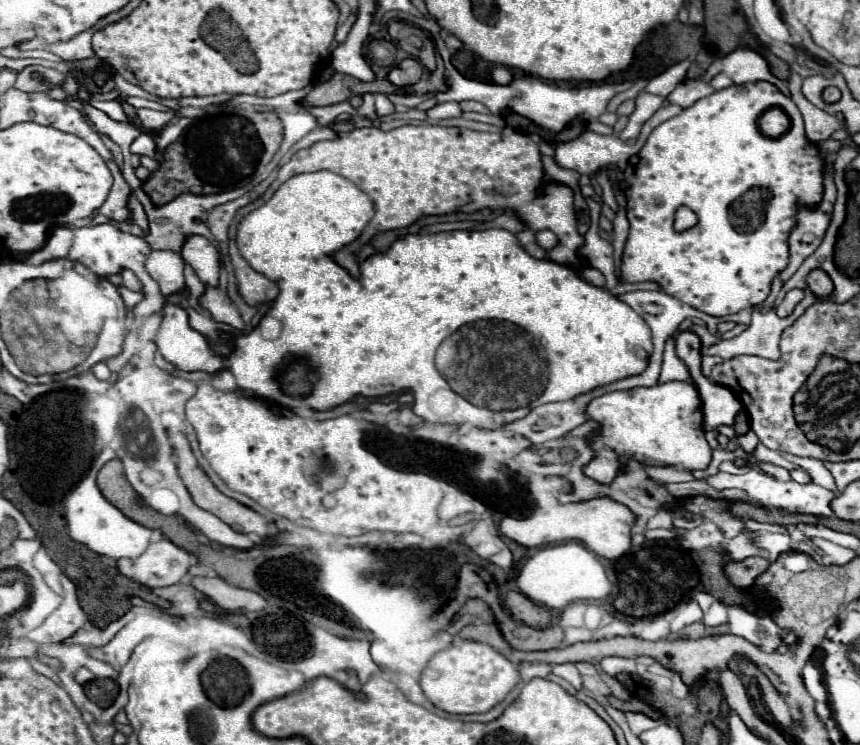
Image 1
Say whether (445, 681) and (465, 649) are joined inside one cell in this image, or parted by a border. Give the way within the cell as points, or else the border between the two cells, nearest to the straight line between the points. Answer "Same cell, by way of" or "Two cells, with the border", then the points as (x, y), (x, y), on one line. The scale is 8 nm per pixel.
Same cell, by way of (452, 676)

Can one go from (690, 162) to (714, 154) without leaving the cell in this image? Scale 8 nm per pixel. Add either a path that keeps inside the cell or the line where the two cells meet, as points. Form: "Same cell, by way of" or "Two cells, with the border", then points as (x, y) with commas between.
Same cell, by way of (718, 159)

